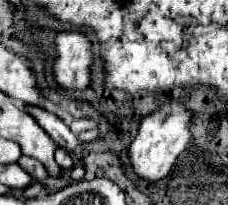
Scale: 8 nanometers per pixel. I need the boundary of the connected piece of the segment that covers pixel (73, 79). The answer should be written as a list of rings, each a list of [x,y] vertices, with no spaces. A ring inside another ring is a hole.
[[[62,31],[56,37],[58,59],[54,77],[62,87],[84,89],[90,85],[90,69],[94,65],[92,43],[82,31]]]

